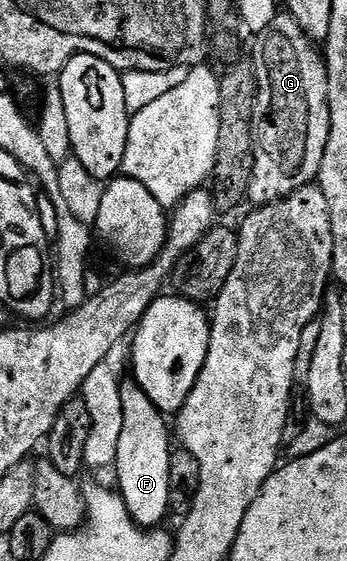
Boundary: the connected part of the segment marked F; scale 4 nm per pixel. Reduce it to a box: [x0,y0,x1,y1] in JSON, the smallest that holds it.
[114,378,174,530]

